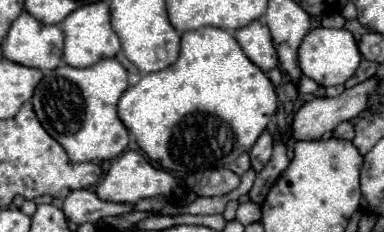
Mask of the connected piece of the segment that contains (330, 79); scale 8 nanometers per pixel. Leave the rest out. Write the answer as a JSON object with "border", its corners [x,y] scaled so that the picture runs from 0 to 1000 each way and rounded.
{"border":[[[828,116],[828,125],[813,125],[792,159],[792,177],[776,211],[776,263],[781,263],[781,297],[792,323],[818,341],[828,366],[859,375],[859,366],[896,366],[927,315],[927,297],[943,263],[943,237],[938,237],[932,185],[911,134]]]}

